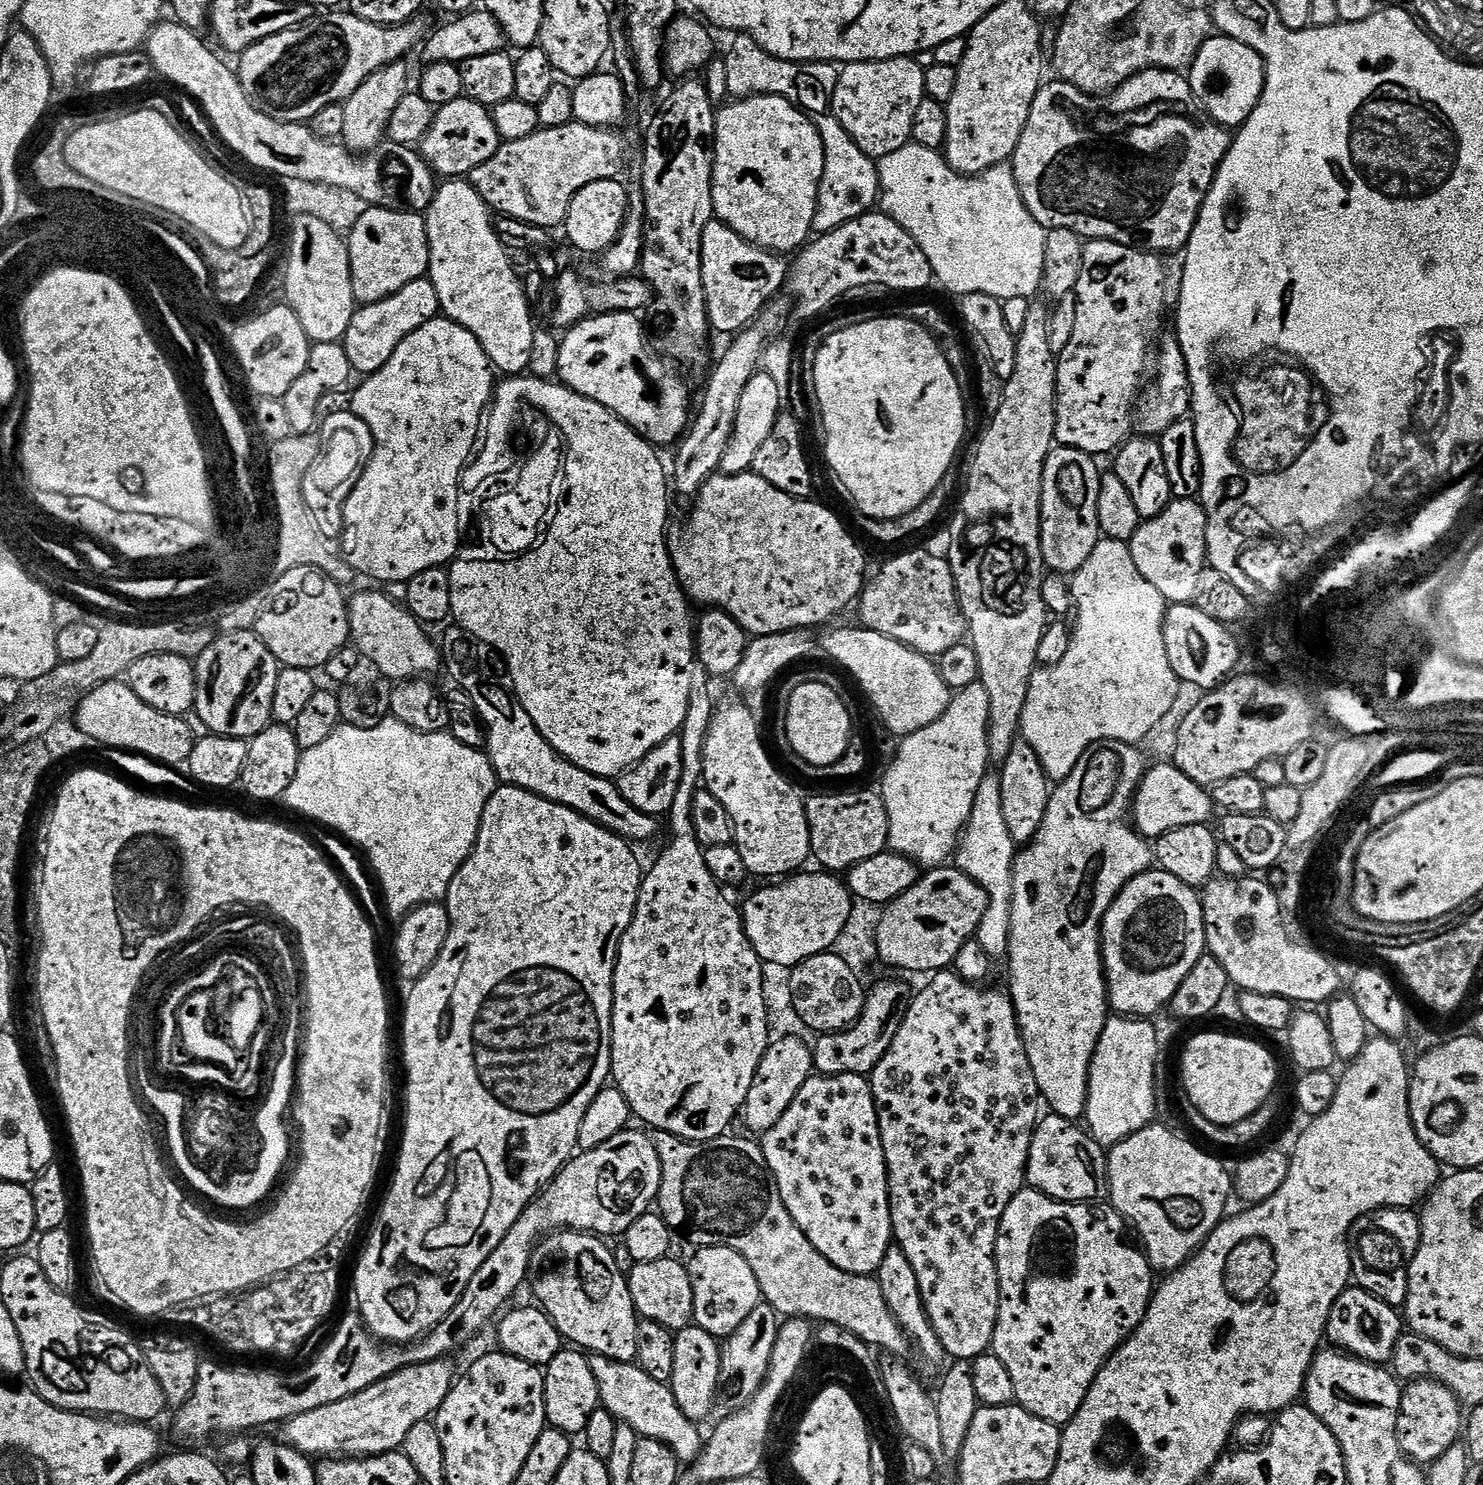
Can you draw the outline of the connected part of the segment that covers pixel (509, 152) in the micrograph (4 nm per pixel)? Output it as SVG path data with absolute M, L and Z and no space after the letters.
M573 122L557 128L539 127L521 140L505 140L499 150L470 174L474 190L493 213L545 230L559 229L574 194L590 182L615 180L624 168L619 131Z

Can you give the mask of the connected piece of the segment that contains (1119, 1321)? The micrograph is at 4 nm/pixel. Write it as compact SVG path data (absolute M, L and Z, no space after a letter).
M1025 1186L1013 1198L1010 1206L1006 1206L1006 1214L1002 1214L1002 1222L996 1239L996 1273L1000 1283L1001 1302L990 1352L991 1355L1000 1359L1002 1366L1006 1366L1006 1371L1014 1381L1015 1403L1025 1408L1030 1414L1057 1426L1069 1424L1074 1418L1074 1414L1078 1414L1078 1410L1082 1406L1094 1378L1098 1378L1102 1366L1142 1322L1154 1291L1154 1280L1152 1284L1154 1269L1149 1264L1148 1257L1139 1247L1131 1248L1124 1241L1124 1228L1126 1229L1124 1217L1119 1212L1109 1210L1107 1207L1105 1207L1106 1209L1096 1207L1100 1206L1093 1206L1091 1203L1064 1204L1060 1200L1051 1200L1046 1194L1037 1192L1034 1188Z

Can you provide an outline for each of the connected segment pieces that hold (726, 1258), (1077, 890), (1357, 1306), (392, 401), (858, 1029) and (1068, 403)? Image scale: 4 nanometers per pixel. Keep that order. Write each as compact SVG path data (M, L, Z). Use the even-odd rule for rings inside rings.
M729 1248L695 1249L696 1257L687 1261L686 1267L692 1279L694 1290L695 1327L706 1330L717 1338L727 1338L750 1318L750 1310L762 1303L758 1278L754 1278L754 1270L750 1270L750 1262Z
M1108 740L1104 744L1093 744L1082 754L1078 766L1065 780L1059 781L1051 789L1048 804L1044 808L1044 817L1040 820L1040 827L1032 835L1027 845L1016 853L1016 861L1012 864L1012 909L1010 910L1010 938L1008 939L1008 985L1007 991L1012 997L1012 1005L1016 1011L1016 1021L1020 1027L1020 1037L1024 1043L1026 1054L1030 1058L1030 1066L1034 1070L1034 1082L1038 1082L1038 1090L1043 1103L1048 1104L1055 1115L1076 1122L1084 1116L1088 1101L1088 1067L1092 1061L1094 1050L1098 1046L1098 1038L1110 1019L1110 1005L1108 1002L1108 983L1104 980L1104 957L1100 951L1100 926L1104 923L1104 916L1114 902L1114 898L1131 880L1149 871L1154 864L1154 852L1149 841L1136 831L1130 823L1130 809L1132 797L1136 794L1141 778L1146 771L1144 756L1141 749L1135 744L1123 744Z
M1350 1286L1341 1294L1338 1302L1334 1302L1328 1319L1326 1340L1333 1349L1346 1352L1358 1360L1383 1365L1391 1361L1392 1351L1401 1335L1402 1316L1397 1309L1391 1308L1364 1288Z
M437 318L426 322L426 326L418 326L390 354L390 362L367 377L353 394L350 411L370 426L374 438L372 461L344 507L342 555L361 577L381 580L384 586L404 584L414 574L422 574L422 570L439 568L457 559L462 543L458 526L462 481L494 399L492 376L493 366L478 338L458 326L458 322Z
M880 980L873 988L867 989L864 997L864 1009L850 1028L841 1032L830 1032L815 1037L812 1048L812 1067L821 1076L841 1076L858 1074L868 1076L882 1062L894 1034L898 1034L900 1023L910 1003L910 991L900 980Z
M1090 240L1085 243L1084 257L1082 258L1082 274L1078 278L1078 286L1074 293L1074 301L1076 300L1076 317L1072 320L1072 333L1068 336L1068 341L1064 344L1064 349L1059 349L1058 359L1056 362L1056 444L1065 448L1077 448L1086 453L1087 456L1093 458L1101 458L1109 452L1109 454L1115 453L1117 449L1121 447L1133 435L1134 432L1134 416L1132 420L1132 407L1136 404L1136 395L1140 392L1140 379L1144 376L1144 367L1148 364L1148 339L1155 334L1160 328L1160 315L1164 312L1164 264L1159 255L1149 254L1141 252L1139 248L1131 248L1130 246L1122 246L1121 244L1115 244L1109 240Z

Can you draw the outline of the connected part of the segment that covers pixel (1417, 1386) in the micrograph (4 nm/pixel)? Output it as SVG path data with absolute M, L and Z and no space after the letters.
M1413 1380L1403 1385L1396 1437L1409 1460L1431 1466L1462 1436L1462 1405L1458 1397L1436 1380Z

